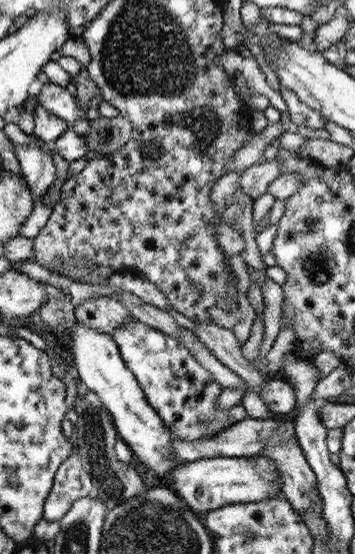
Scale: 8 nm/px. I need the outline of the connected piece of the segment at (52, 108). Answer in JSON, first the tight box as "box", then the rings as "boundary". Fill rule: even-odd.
{"box":[30,84,82,124],"boundary":[[[54,84],[43,85],[41,91],[30,103],[39,104],[46,112],[69,124],[82,114],[71,89],[66,90]]]}

